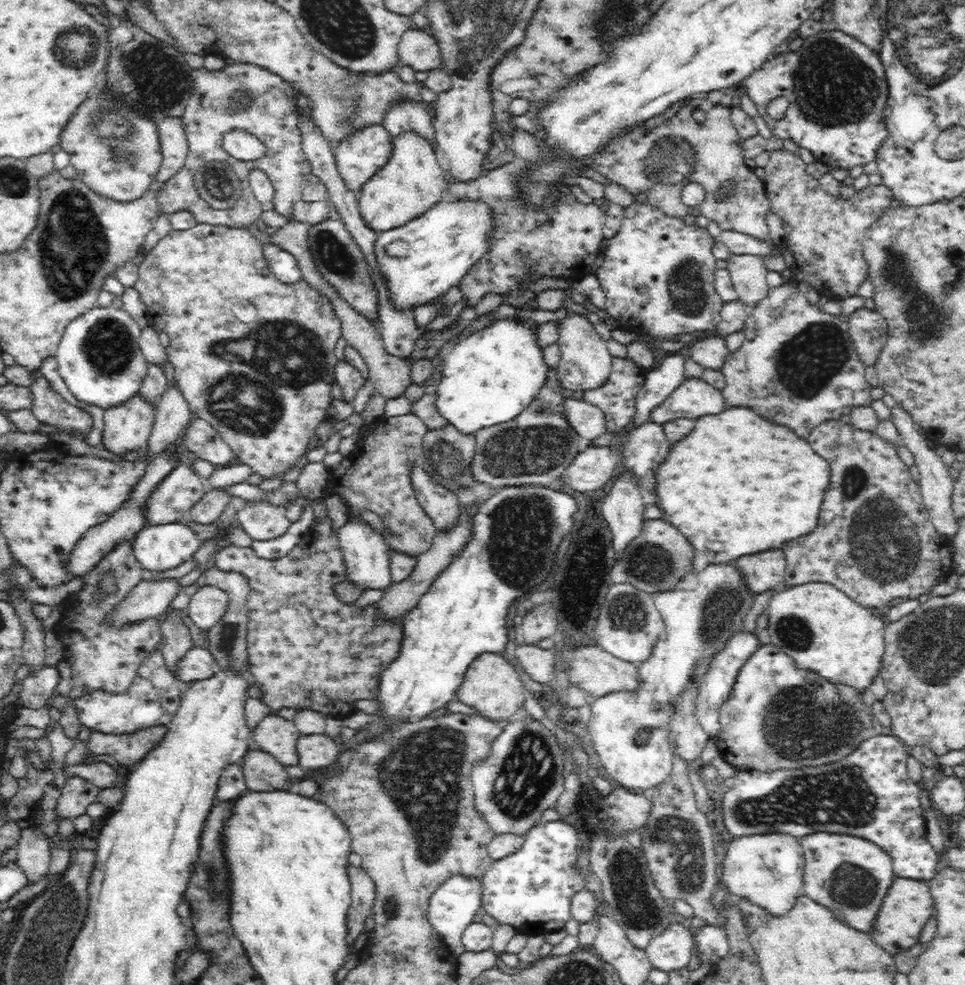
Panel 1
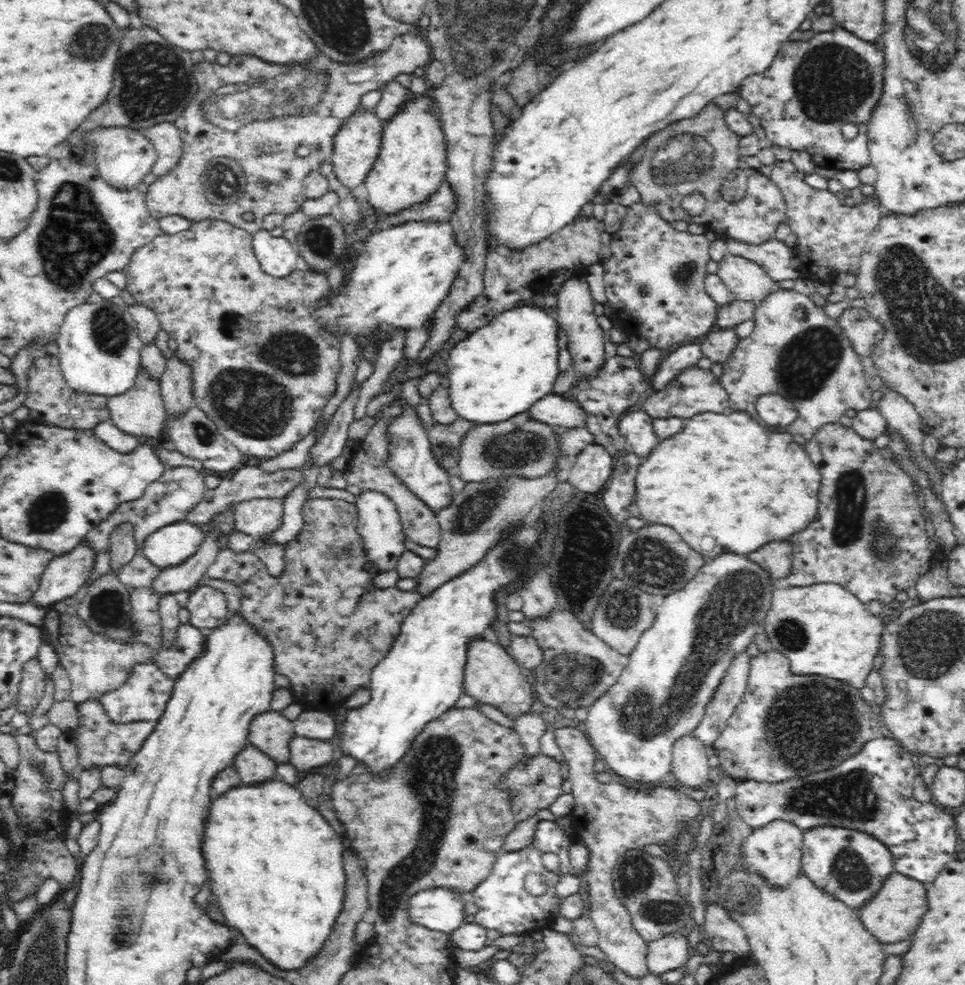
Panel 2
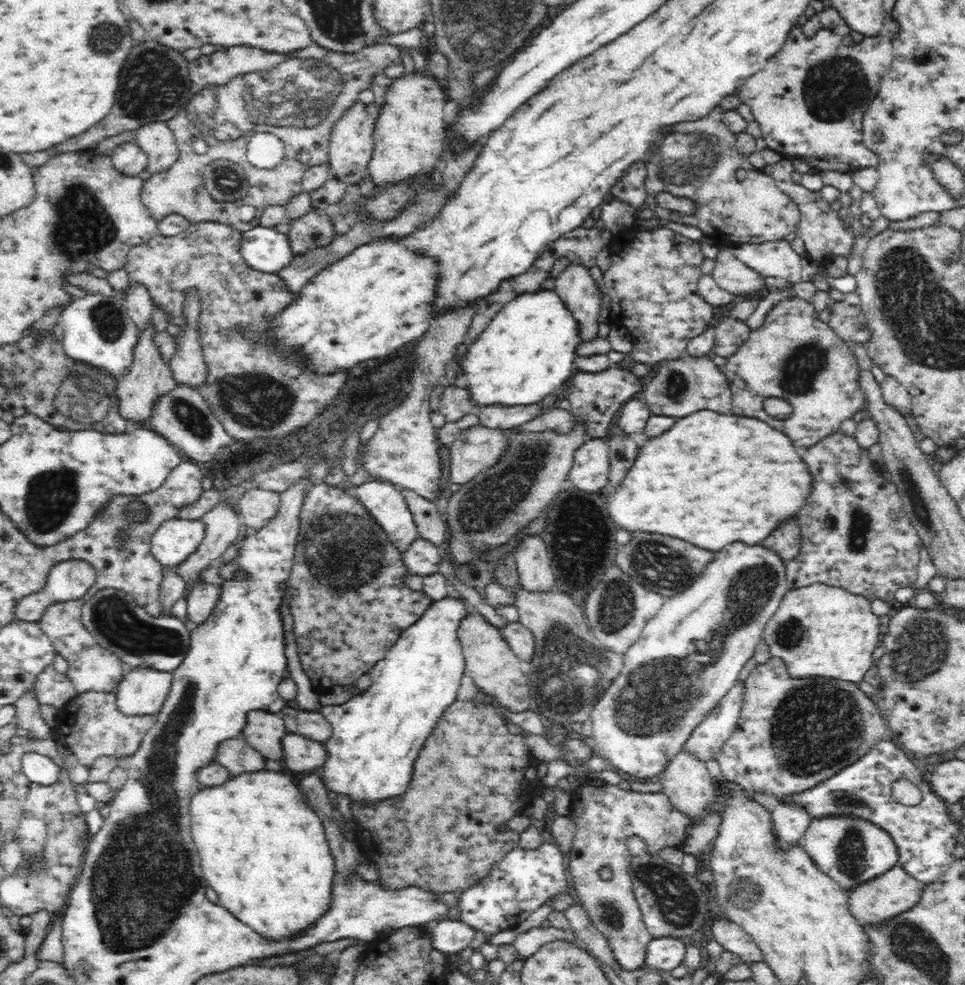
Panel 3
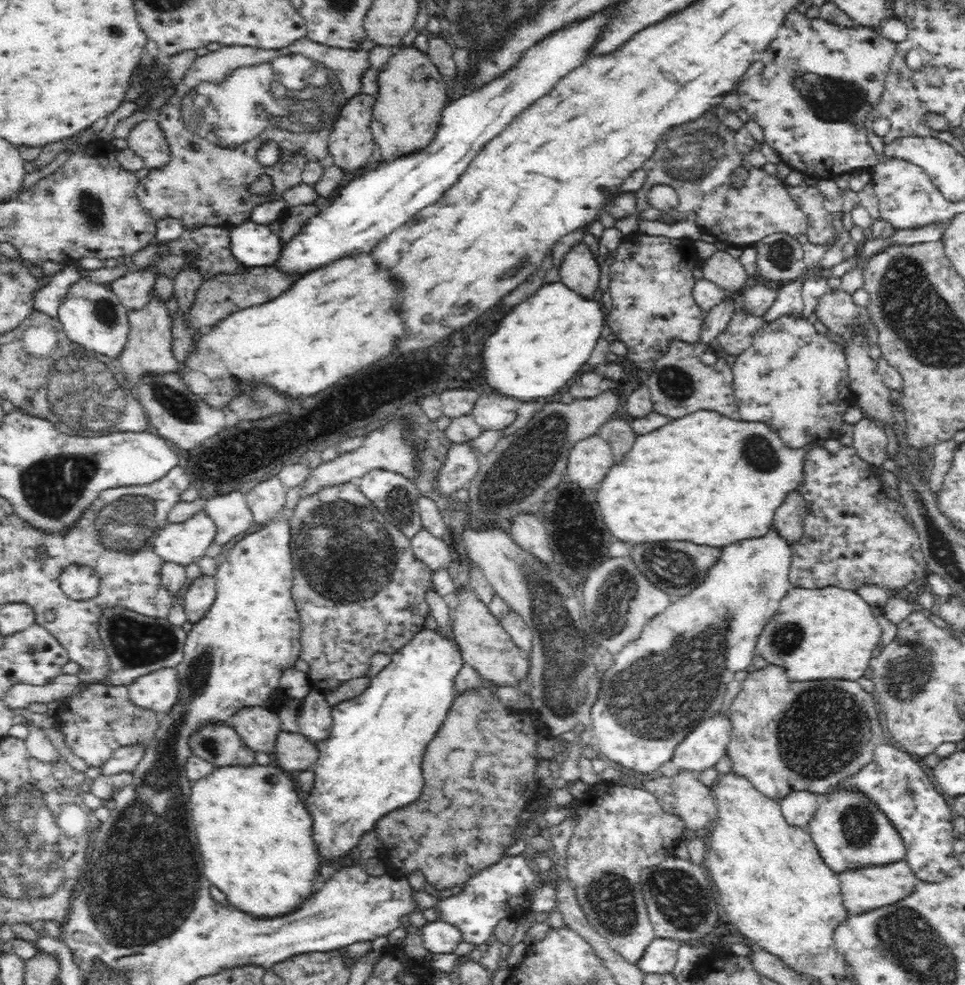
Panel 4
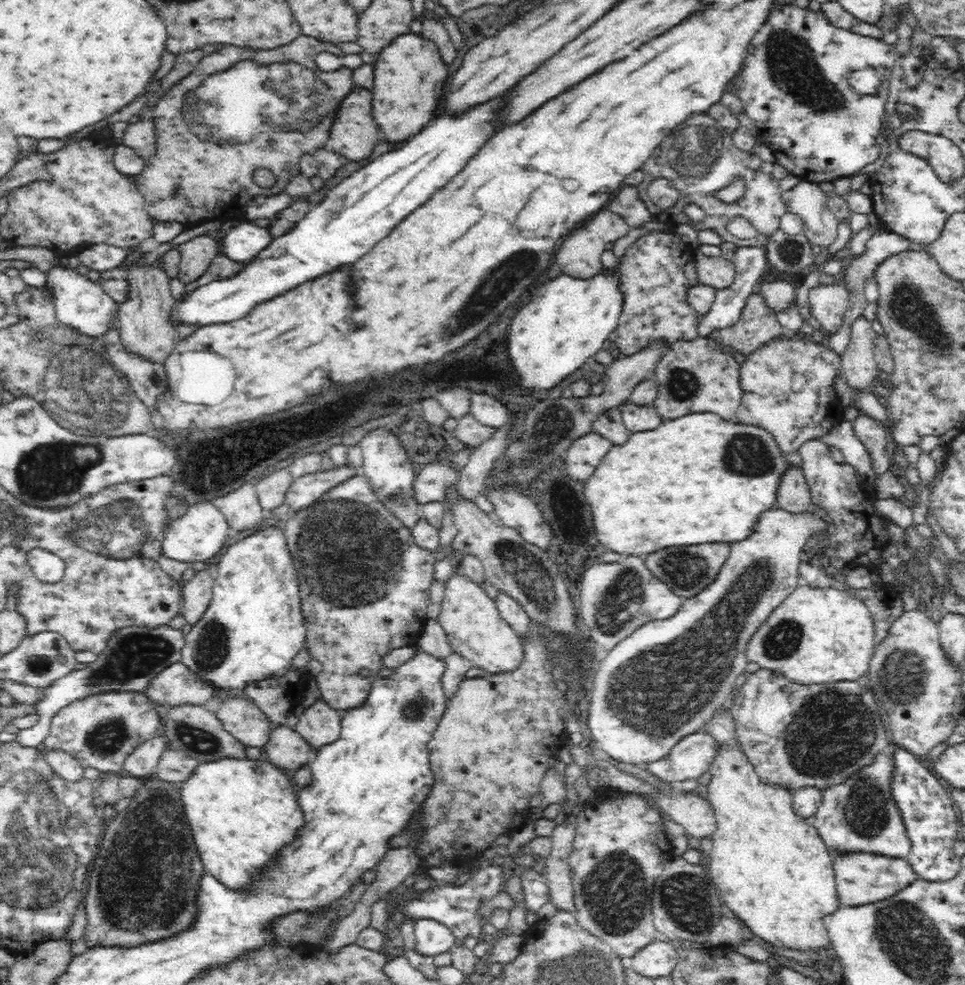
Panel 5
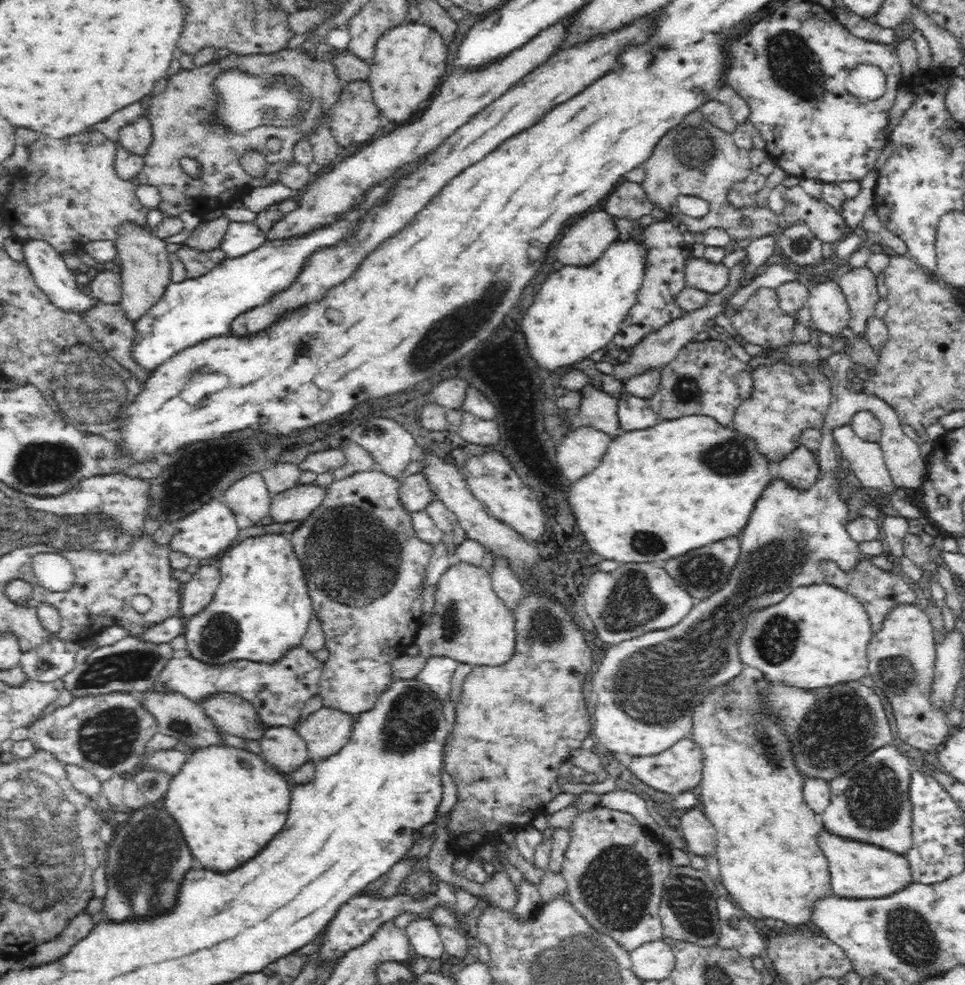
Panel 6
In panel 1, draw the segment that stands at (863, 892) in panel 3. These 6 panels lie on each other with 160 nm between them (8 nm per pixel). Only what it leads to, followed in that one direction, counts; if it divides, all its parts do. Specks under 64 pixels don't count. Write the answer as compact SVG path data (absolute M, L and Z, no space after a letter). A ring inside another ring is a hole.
M895 876L877 912L871 936L881 948L896 956L914 947L925 924L933 915L933 898L927 881Z

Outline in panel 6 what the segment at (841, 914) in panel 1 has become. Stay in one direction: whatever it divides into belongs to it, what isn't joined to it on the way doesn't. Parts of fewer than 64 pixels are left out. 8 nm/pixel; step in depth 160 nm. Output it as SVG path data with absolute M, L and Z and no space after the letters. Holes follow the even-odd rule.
M882 746L878 750L873 750L864 760L829 781L831 798L828 808L820 814L819 821L832 833L860 839L862 842L905 855L913 845L910 784L912 784L912 772L916 766L910 756L900 754L894 746Z

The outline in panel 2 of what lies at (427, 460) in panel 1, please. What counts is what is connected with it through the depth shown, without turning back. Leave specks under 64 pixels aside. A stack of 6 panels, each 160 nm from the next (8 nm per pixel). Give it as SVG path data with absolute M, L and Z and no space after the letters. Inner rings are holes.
M460 417L456 422L447 425L437 422L434 426L428 426L433 454L445 470L457 467L460 442L474 425L474 421Z

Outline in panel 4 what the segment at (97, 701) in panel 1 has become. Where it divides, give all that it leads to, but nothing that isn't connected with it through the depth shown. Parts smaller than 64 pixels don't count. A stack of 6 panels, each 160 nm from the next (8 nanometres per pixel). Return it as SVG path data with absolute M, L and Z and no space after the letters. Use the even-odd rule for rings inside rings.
M175 667L161 668L136 678L128 685L132 701L156 711L159 715L174 709L180 700L180 677Z

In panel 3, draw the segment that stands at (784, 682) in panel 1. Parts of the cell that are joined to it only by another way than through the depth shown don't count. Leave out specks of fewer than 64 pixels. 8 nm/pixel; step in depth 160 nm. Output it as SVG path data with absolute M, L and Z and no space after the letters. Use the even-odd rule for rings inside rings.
M771 657L766 663L757 664L750 673L748 678L743 682L743 699L741 702L741 714L738 720L738 726L736 730L732 732L732 736L726 741L726 744L722 746L722 750L716 754L716 760L719 763L721 773L723 776L731 782L738 783L750 794L766 794L774 796L780 801L792 794L800 794L800 792L806 792L806 790L814 789L814 786L830 780L833 776L836 776L838 772L842 772L844 768L858 762L866 752L864 750L864 744L870 744L874 746L874 730L880 730L880 740L882 740L882 734L884 734L884 725L882 720L878 720L878 712L876 712L876 706L872 704L872 699L869 698L855 682L842 682L840 679L824 680L824 678L792 678L784 668L781 660Z

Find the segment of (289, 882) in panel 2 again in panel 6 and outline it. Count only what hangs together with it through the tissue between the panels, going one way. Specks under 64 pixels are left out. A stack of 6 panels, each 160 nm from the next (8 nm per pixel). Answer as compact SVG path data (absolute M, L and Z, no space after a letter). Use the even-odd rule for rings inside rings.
M227 744L210 745L187 751L182 766L169 780L163 804L194 860L208 870L232 870L284 828L290 784L260 754Z

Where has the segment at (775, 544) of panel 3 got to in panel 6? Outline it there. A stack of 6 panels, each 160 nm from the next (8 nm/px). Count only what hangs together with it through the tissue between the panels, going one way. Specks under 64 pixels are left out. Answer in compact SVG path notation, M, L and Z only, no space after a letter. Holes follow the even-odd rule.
M804 444L782 459L778 467L780 471L777 477L787 480L791 486L800 487L800 489L816 484L820 475L817 454Z

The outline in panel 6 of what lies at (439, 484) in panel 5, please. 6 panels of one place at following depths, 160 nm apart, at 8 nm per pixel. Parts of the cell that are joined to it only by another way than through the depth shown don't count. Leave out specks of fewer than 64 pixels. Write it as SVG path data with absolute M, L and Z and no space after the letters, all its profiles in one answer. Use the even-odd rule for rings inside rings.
M420 474L402 477L397 495L401 509L410 514L425 510L435 500L428 482Z

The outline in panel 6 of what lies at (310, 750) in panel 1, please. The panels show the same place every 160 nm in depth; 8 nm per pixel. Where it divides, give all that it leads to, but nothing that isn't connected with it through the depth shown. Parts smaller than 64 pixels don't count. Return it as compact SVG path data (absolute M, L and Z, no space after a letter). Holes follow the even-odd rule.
M269 727L260 738L260 755L280 772L294 772L310 760L306 741L292 727Z

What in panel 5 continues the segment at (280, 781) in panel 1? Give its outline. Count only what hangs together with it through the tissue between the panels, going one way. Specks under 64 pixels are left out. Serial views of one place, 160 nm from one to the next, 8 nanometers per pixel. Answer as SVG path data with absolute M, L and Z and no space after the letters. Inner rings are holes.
M182 703L160 709L162 729L159 734L169 741L169 747L181 750L186 753L186 756L198 762L210 762L212 759L226 757L246 757L245 745L224 730L212 707L205 707L196 703Z

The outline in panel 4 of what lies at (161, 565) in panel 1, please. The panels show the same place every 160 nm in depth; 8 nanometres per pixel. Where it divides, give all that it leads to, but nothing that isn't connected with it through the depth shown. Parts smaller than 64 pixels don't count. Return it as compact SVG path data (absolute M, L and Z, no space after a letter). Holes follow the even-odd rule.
M206 511L182 523L169 523L153 538L153 550L163 562L186 566L198 562L216 538L215 521Z

